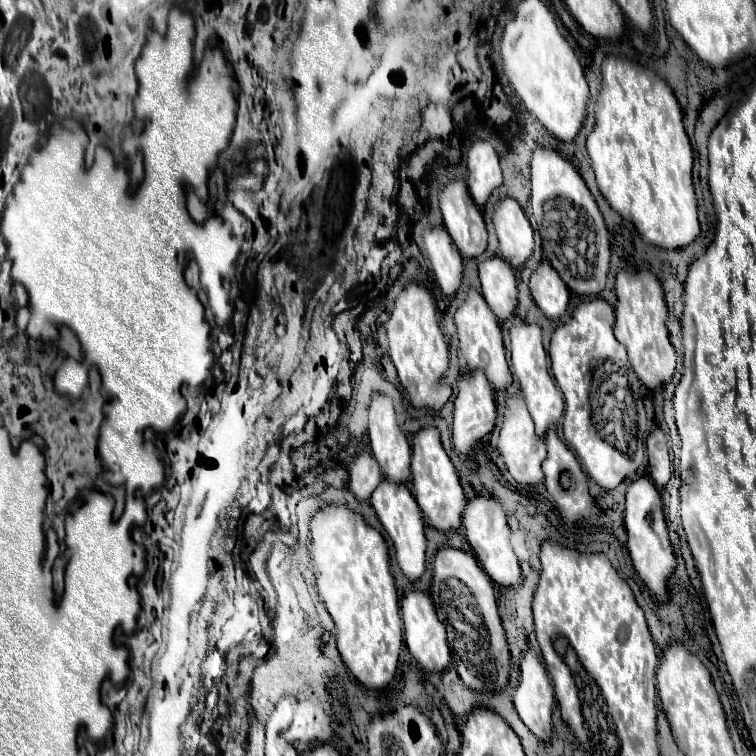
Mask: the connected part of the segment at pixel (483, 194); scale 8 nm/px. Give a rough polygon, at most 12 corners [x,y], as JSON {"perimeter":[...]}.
{"perimeter":[[494,147],[468,149],[468,191],[478,207],[502,185]]}

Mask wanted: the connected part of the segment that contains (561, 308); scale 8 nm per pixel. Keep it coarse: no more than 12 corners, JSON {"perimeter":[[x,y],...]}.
{"perimeter":[[546,261],[530,291],[548,319],[564,315],[570,291]]}

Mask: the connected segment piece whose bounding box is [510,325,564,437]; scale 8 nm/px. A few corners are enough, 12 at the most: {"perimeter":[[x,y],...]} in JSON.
{"perimeter":[[538,325],[510,329],[512,367],[536,433],[564,413]]}

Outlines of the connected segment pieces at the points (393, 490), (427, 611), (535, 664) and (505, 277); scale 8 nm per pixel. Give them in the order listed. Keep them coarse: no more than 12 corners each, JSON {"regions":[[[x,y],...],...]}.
{"regions":[[[382,481],[370,503],[404,577],[424,573],[424,519],[404,483]],[[428,593],[400,603],[404,641],[428,673],[452,663],[446,629]],[[534,651],[522,655],[514,707],[540,739],[552,735],[554,687]],[[500,257],[480,263],[482,297],[506,321],[518,299],[516,277]]]}

